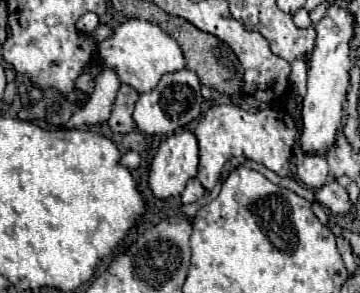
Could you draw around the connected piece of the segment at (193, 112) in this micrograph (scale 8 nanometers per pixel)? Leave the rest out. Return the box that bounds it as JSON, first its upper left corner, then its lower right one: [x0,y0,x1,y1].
[133,68,203,134]

